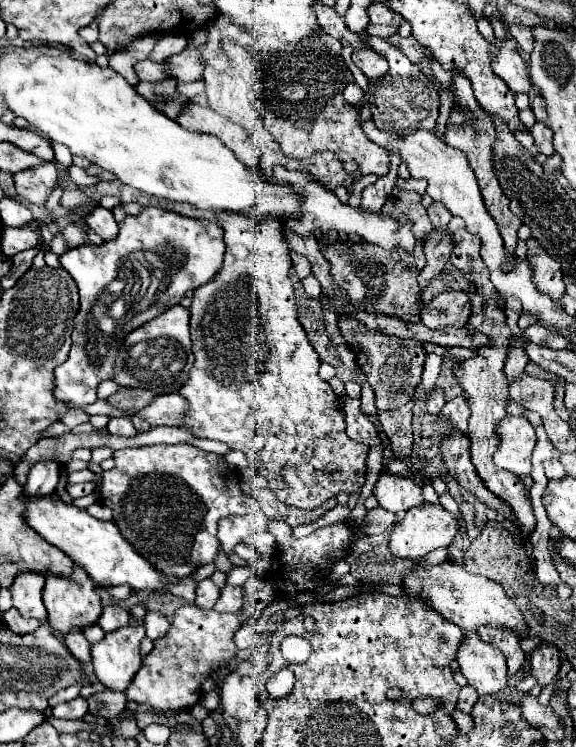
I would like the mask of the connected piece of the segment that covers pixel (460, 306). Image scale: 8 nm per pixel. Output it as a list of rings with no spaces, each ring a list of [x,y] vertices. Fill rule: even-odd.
[[[448,291],[434,297],[432,303],[424,305],[420,311],[422,323],[428,329],[442,327],[464,327],[470,317],[470,297],[464,291]]]

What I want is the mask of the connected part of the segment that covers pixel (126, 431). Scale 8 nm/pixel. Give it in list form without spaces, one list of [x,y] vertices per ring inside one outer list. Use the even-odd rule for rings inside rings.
[[[128,417],[110,419],[110,423],[108,423],[108,431],[110,431],[112,435],[120,435],[120,437],[132,437],[132,435],[138,433]]]

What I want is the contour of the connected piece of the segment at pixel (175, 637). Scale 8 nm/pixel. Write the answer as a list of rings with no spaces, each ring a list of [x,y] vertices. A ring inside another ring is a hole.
[[[184,605],[174,613],[168,633],[154,641],[152,653],[142,661],[140,671],[124,691],[128,701],[146,703],[160,709],[190,709],[200,701],[200,687],[206,677],[226,659],[236,655],[232,633],[238,629],[238,613],[218,613],[214,609],[200,609]]]

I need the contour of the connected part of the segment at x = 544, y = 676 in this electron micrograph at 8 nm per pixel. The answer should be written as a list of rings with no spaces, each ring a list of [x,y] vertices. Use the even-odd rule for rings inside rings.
[[[540,643],[530,655],[530,675],[540,687],[546,687],[556,681],[560,671],[560,651],[550,643]]]

